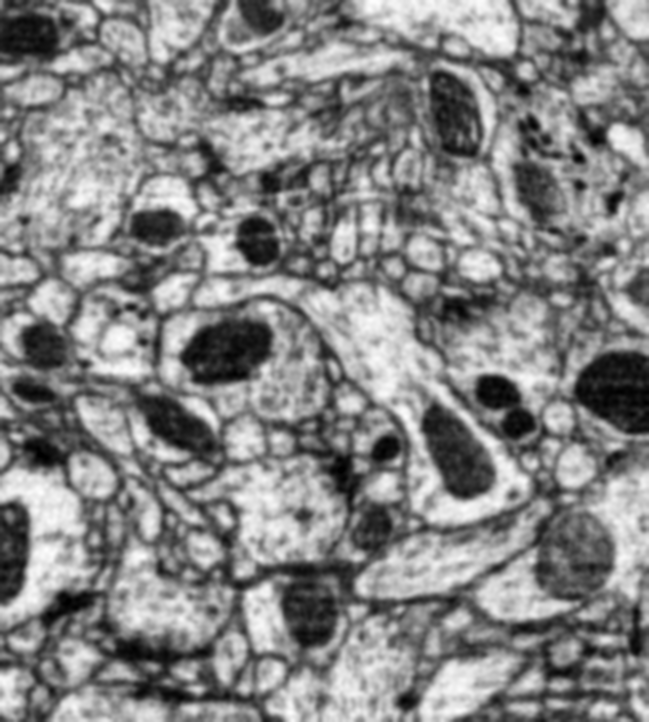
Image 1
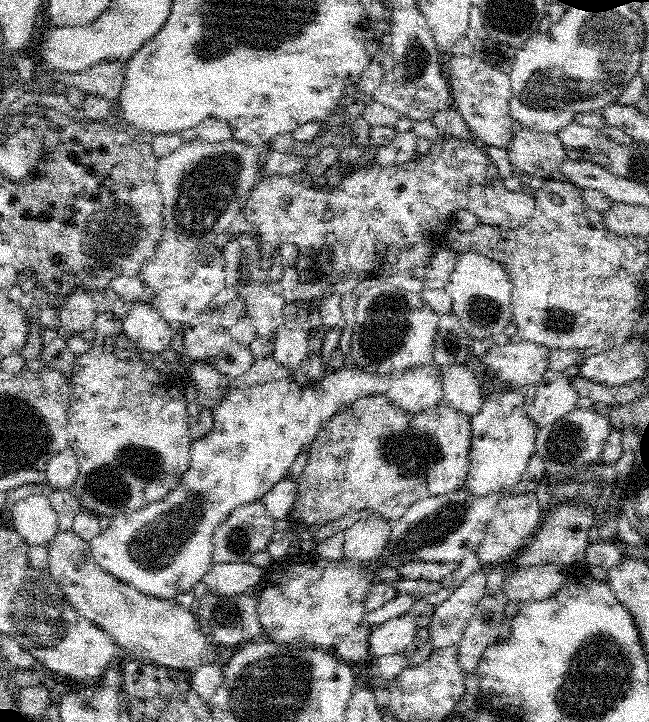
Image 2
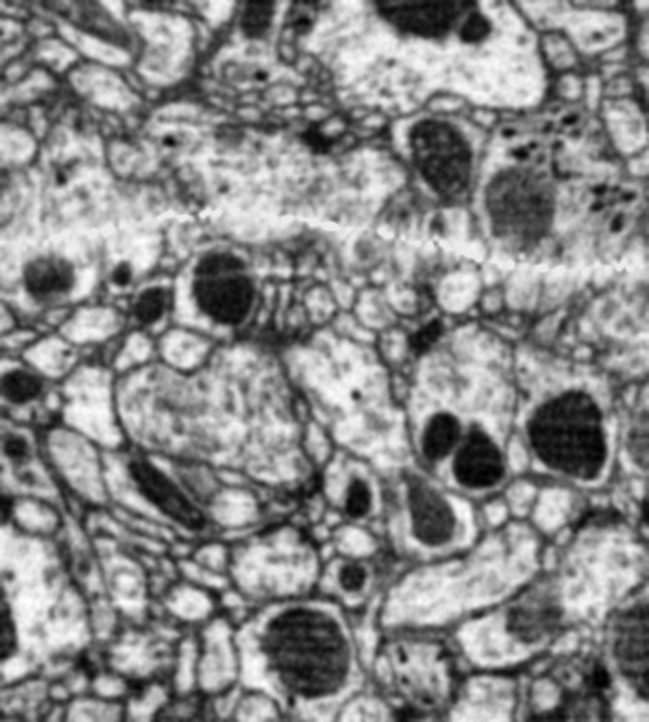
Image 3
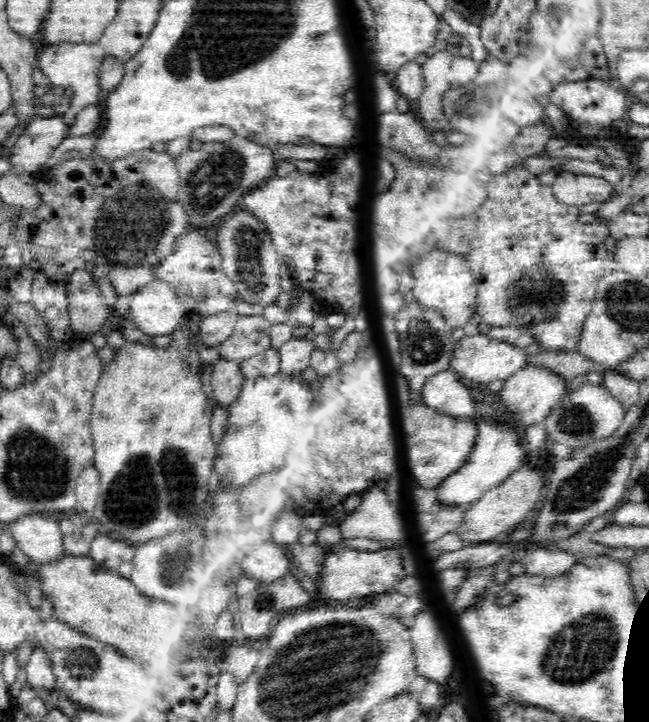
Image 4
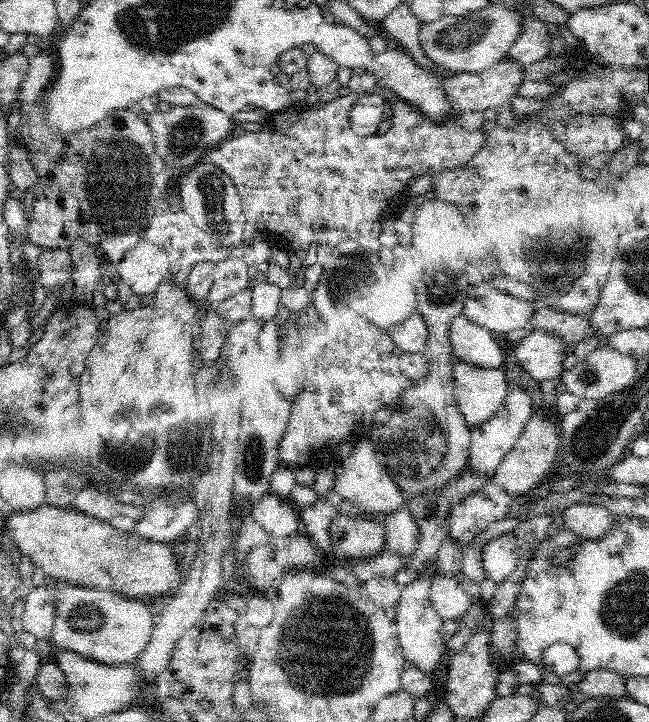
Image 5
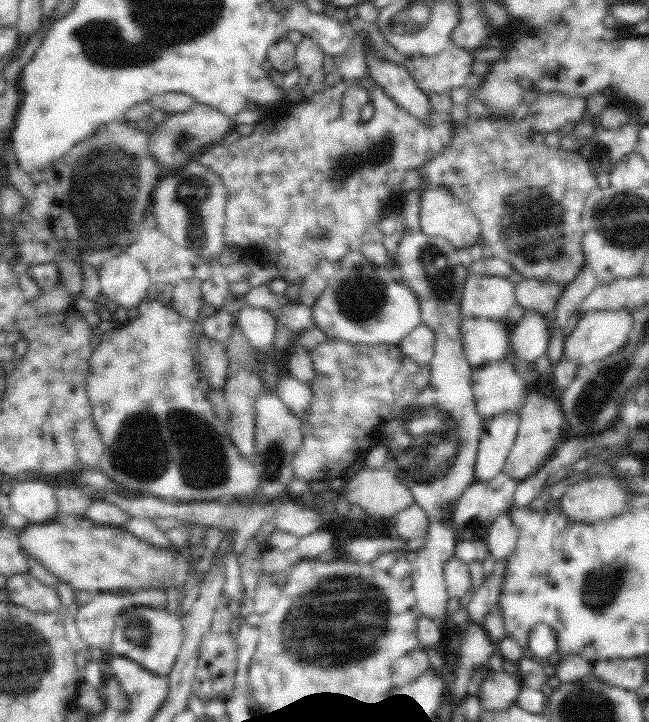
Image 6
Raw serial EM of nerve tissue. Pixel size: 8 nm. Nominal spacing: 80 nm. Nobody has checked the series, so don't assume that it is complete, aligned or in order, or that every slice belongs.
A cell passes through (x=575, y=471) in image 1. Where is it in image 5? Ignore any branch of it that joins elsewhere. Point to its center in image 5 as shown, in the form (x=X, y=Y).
(x=26, y=491)

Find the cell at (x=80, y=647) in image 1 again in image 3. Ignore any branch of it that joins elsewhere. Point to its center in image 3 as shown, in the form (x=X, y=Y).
(x=84, y=714)

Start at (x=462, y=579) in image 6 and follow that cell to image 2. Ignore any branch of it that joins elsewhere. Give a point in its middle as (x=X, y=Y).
(x=396, y=635)

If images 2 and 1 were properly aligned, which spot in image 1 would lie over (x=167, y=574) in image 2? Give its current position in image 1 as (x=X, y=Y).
(x=445, y=498)

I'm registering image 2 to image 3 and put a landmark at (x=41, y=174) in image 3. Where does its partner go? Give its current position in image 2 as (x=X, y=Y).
(x=597, y=241)

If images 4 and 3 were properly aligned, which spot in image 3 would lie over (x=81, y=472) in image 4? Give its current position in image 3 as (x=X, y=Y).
(x=522, y=437)

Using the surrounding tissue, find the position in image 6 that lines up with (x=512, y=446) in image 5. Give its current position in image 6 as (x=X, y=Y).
(x=516, y=431)

